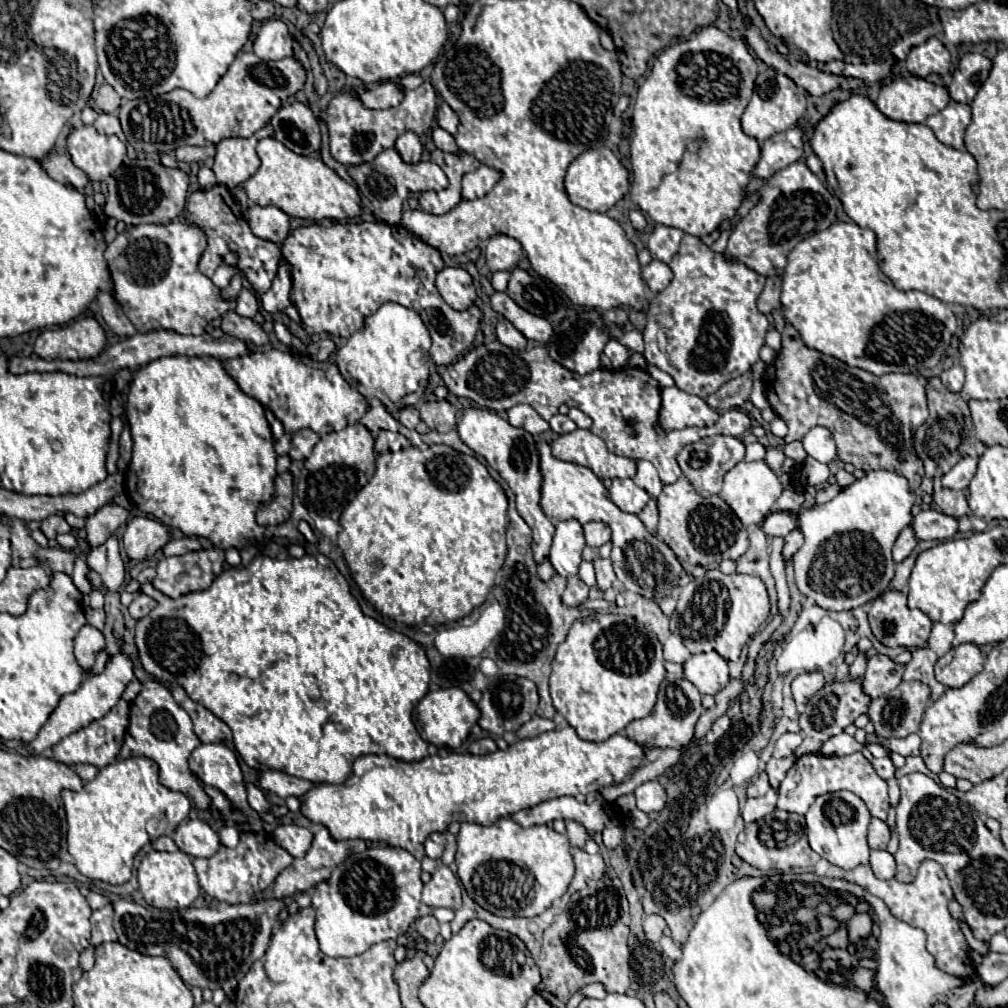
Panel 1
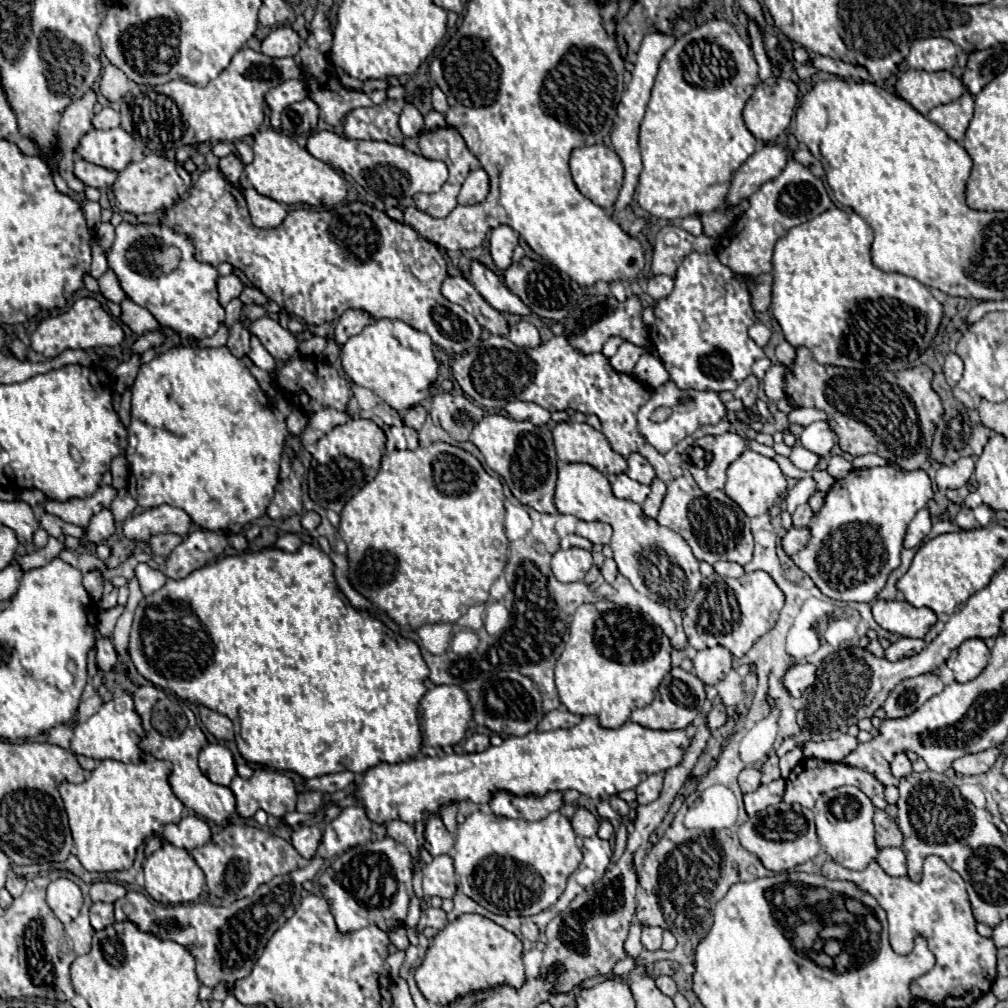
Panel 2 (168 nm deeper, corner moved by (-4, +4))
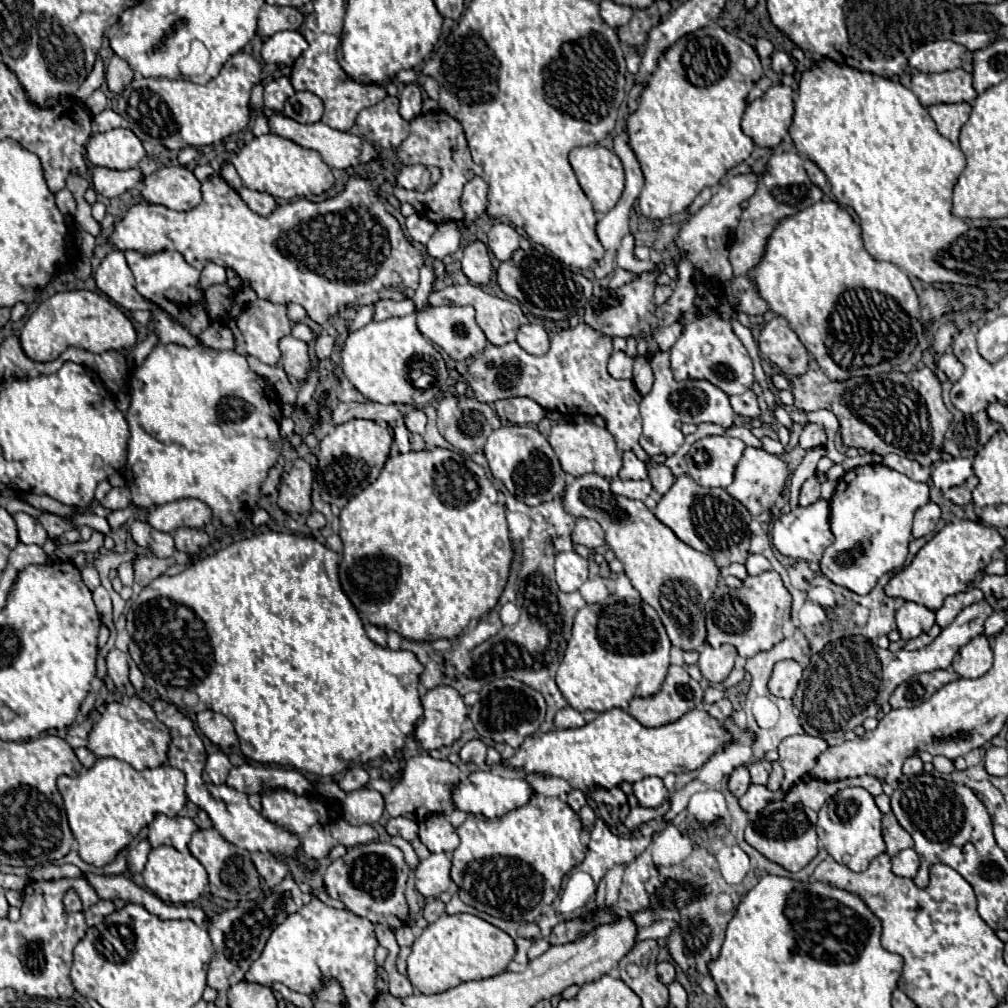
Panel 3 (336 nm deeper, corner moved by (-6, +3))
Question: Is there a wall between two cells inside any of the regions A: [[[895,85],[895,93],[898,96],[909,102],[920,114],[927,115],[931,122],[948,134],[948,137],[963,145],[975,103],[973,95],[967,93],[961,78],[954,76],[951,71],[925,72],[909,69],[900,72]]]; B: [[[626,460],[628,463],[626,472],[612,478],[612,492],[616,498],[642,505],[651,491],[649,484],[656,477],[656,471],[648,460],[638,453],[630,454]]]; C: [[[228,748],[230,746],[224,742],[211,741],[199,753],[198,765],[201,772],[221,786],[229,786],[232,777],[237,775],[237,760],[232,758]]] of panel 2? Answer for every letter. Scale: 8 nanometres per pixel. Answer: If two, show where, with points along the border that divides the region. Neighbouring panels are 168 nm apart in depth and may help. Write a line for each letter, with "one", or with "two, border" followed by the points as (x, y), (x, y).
A: two, border (966, 93), (962, 93), (947, 103), (935, 105), (926, 114)
B: two, border (624, 473), (631, 479), (648, 485)
C: one

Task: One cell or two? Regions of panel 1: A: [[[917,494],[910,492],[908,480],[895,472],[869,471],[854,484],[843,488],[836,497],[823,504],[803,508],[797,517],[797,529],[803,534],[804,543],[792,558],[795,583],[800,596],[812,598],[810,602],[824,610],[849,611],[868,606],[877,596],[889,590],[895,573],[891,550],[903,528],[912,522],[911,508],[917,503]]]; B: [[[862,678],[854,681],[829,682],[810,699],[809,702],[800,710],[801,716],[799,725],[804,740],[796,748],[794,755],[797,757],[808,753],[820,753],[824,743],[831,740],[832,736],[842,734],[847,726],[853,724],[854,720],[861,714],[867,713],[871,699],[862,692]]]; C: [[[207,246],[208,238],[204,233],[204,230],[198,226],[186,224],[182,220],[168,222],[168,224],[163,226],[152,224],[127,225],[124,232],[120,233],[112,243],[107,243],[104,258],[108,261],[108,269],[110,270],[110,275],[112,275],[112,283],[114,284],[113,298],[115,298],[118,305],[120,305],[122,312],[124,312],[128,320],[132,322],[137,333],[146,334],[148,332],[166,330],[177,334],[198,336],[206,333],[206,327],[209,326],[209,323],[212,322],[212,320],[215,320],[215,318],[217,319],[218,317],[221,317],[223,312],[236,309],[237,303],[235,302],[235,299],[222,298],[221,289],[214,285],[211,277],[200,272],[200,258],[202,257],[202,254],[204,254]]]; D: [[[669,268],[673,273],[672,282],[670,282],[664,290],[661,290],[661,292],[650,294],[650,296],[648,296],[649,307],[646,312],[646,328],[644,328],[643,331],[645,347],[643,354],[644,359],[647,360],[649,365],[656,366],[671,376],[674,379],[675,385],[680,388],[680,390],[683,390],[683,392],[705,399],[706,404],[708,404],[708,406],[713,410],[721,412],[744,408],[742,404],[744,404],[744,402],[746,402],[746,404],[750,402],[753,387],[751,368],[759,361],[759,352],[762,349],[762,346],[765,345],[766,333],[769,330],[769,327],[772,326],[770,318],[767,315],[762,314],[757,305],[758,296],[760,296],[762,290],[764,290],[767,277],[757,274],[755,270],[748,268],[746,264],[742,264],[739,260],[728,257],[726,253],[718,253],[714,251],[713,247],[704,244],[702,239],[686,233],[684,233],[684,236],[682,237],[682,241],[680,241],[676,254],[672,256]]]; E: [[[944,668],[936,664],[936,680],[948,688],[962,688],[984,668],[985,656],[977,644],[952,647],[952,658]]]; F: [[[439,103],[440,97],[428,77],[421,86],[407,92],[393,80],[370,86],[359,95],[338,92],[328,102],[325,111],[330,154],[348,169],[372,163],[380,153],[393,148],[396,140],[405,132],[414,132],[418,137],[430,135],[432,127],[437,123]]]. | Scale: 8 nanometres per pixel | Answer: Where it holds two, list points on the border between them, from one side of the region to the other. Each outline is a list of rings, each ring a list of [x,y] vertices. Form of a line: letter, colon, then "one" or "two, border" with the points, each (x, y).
A: one
B: one
C: one
D: two, border (750, 371), (728, 379), (718, 389), (709, 393), (704, 398)
E: one
F: two, border (405, 92), (403, 98), (397, 104), (387, 108), (370, 108), (358, 97), (359, 95)

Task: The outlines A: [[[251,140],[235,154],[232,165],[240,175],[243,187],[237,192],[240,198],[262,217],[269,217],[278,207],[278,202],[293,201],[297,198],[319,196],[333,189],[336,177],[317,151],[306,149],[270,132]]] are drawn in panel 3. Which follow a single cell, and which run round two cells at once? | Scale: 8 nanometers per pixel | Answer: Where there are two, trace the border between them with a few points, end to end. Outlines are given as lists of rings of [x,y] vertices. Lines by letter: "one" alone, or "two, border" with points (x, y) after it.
A: two, border (243, 186), (260, 192), (268, 192), (278, 201)

